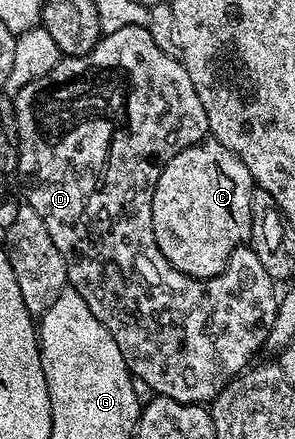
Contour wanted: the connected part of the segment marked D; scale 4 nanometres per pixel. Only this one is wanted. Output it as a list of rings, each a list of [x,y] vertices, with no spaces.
[[[148,25],[121,26],[118,30],[106,33],[91,48],[91,52],[80,56],[65,56],[47,76],[39,76],[39,80],[31,80],[23,89],[16,91],[17,107],[17,143],[21,146],[21,154],[17,158],[16,173],[21,174],[21,182],[25,185],[27,205],[39,212],[47,224],[55,246],[65,257],[65,267],[69,273],[68,285],[77,291],[83,300],[87,300],[87,308],[95,312],[95,316],[111,332],[115,344],[119,344],[119,352],[123,352],[123,360],[129,365],[129,373],[138,383],[146,382],[153,389],[154,395],[180,402],[209,404],[216,398],[219,391],[238,374],[242,373],[254,361],[257,353],[262,353],[267,336],[277,319],[277,303],[279,290],[275,280],[263,268],[257,253],[252,248],[238,248],[229,257],[229,263],[214,278],[194,278],[177,269],[173,263],[163,256],[155,240],[153,227],[153,193],[159,180],[161,170],[173,159],[180,150],[186,150],[196,142],[206,141],[209,134],[207,112],[203,112],[203,103],[199,101],[199,92],[195,92],[195,84],[191,84],[191,76],[185,71],[184,62],[172,54],[165,54],[159,44],[151,36]]]

